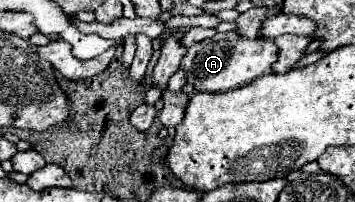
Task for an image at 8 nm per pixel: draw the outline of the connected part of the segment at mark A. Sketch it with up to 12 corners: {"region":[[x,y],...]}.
{"region":[[236,31],[188,47],[196,91],[238,89],[270,71],[270,39]]}

